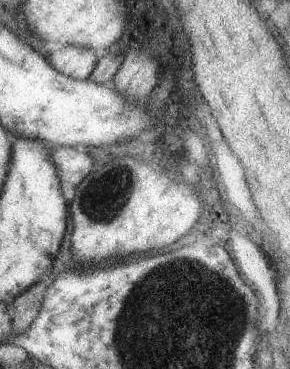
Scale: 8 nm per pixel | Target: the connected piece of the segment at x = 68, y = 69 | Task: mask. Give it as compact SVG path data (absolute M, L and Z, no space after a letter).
M56 46L47 56L48 63L59 73L72 79L86 79L93 70L97 57L92 50L80 46Z

